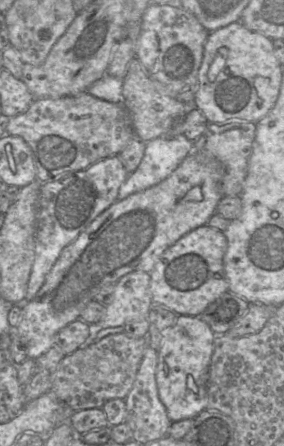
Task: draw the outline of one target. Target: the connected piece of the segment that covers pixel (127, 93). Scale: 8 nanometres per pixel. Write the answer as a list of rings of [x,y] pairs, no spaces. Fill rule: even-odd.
[[[136,57],[129,63],[123,78],[122,94],[122,104],[131,115],[135,135],[144,142],[168,136],[173,125],[177,121],[183,120],[187,112],[193,107],[193,104],[185,104],[166,95],[165,87],[147,74]]]

